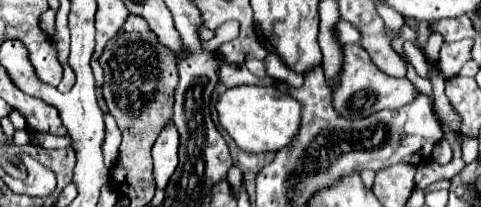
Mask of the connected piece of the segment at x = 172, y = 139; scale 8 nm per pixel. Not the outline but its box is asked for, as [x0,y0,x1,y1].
[152,125,178,189]

